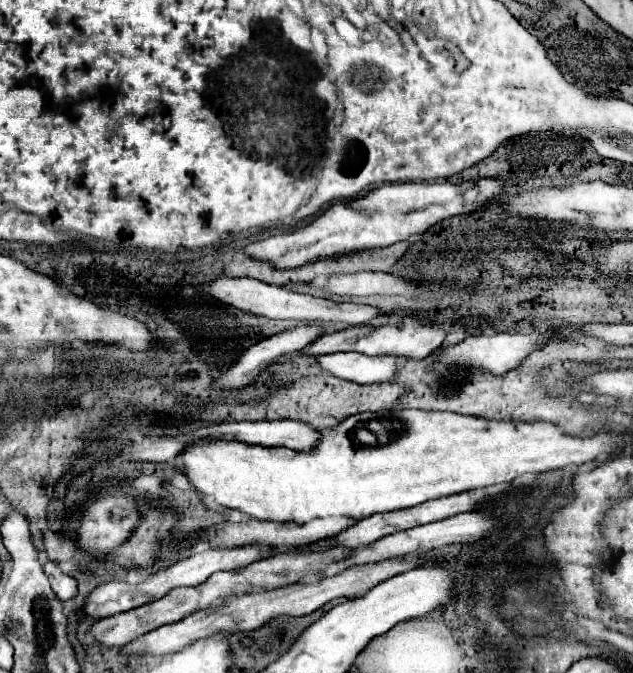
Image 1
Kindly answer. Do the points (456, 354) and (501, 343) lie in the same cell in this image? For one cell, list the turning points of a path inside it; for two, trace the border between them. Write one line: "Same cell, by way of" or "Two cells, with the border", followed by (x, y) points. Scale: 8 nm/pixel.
Same cell, by way of (478, 352)

